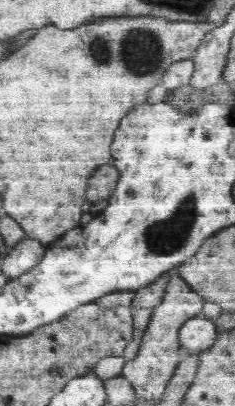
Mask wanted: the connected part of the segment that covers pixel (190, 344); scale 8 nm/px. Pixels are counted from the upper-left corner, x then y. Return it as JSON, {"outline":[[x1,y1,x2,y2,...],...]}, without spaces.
{"outline":[[202,315,191,318,181,328,181,348,192,354,208,350,216,342,219,333,213,319]]}

